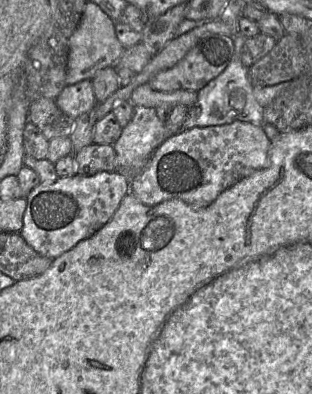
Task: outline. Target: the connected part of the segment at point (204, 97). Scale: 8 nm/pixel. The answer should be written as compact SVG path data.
M243 35L234 37L234 53L227 67L214 79L208 82L203 88L197 91L197 101L194 106L188 109L185 120L179 131L193 127L208 127L232 123L233 121L249 122L261 126L272 141L279 135L279 130L263 120L263 109L253 94L254 86L249 77L249 68L241 62L241 51L246 38Z

